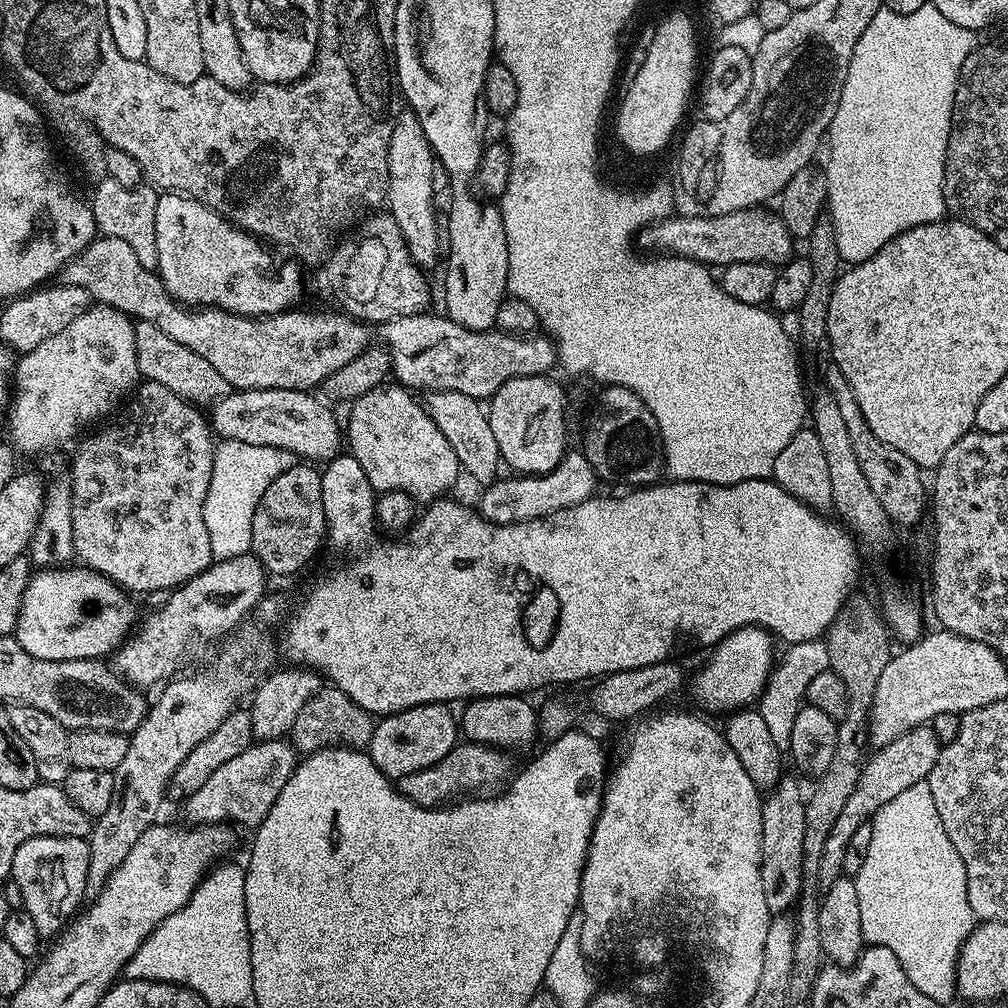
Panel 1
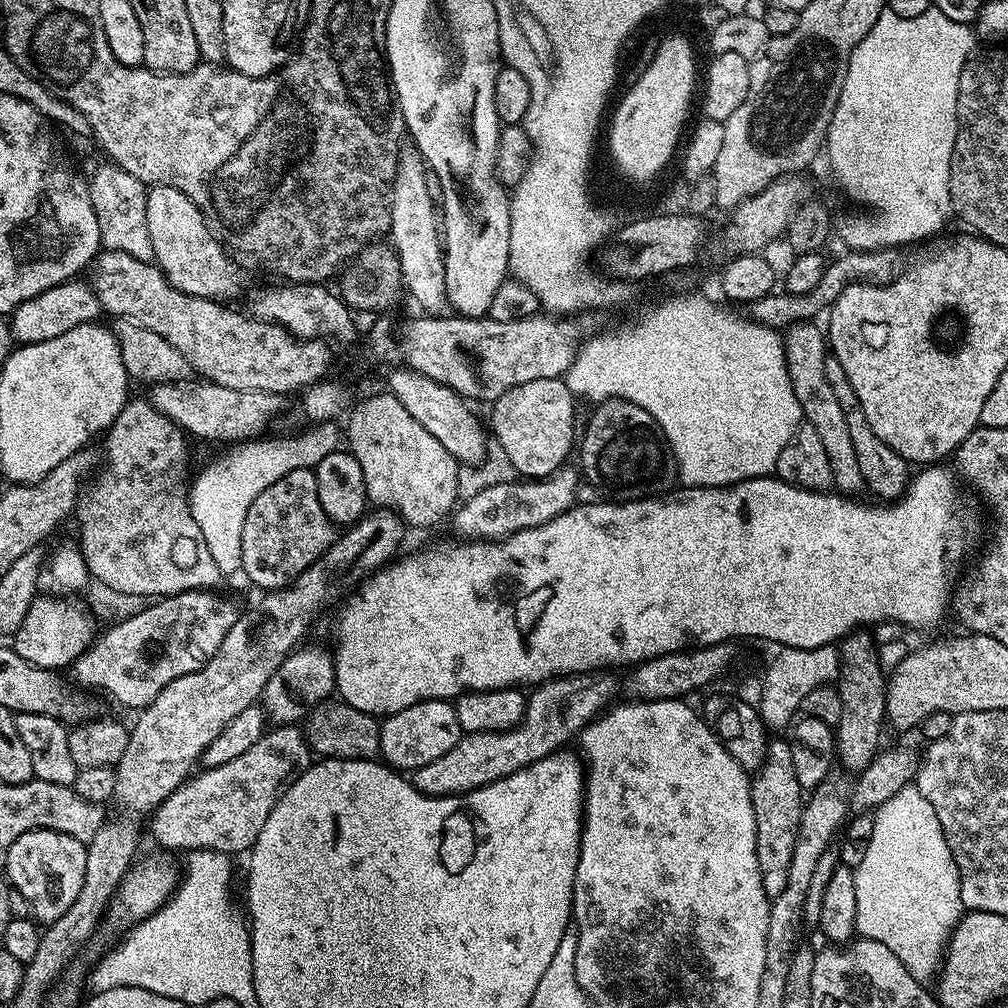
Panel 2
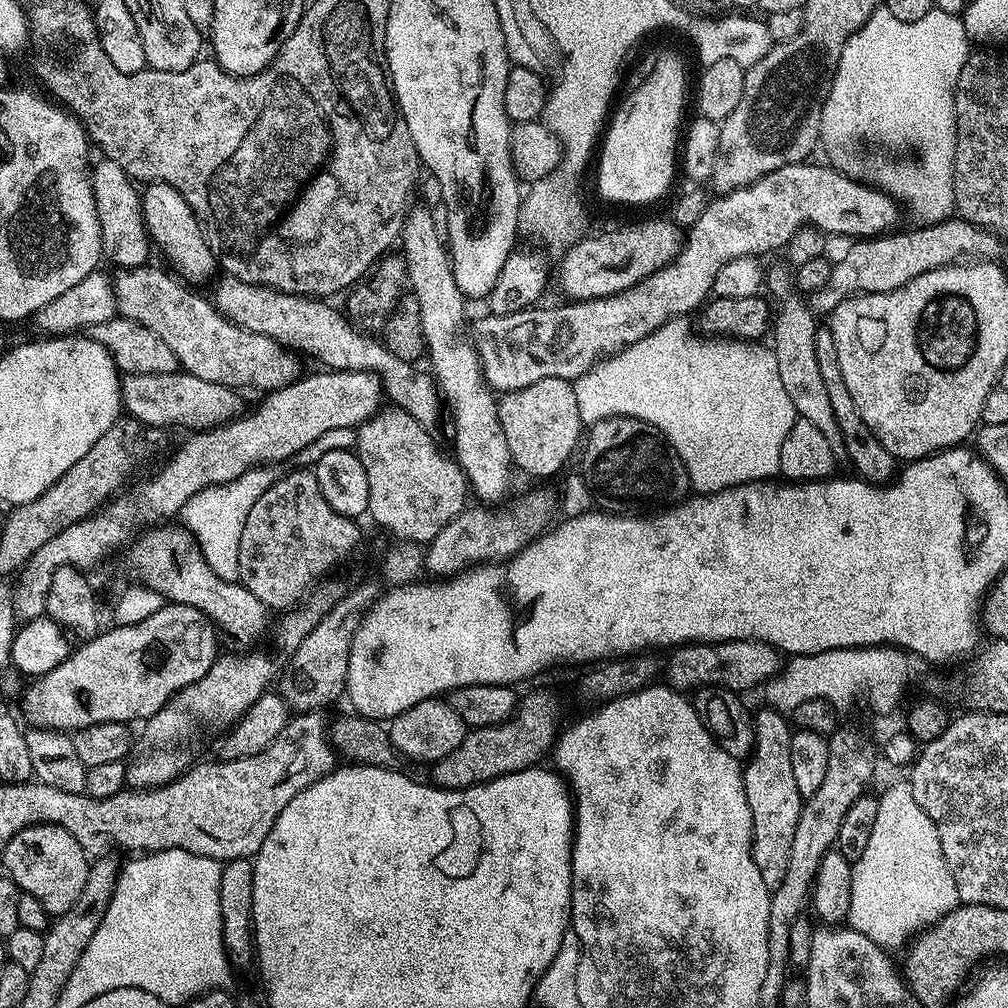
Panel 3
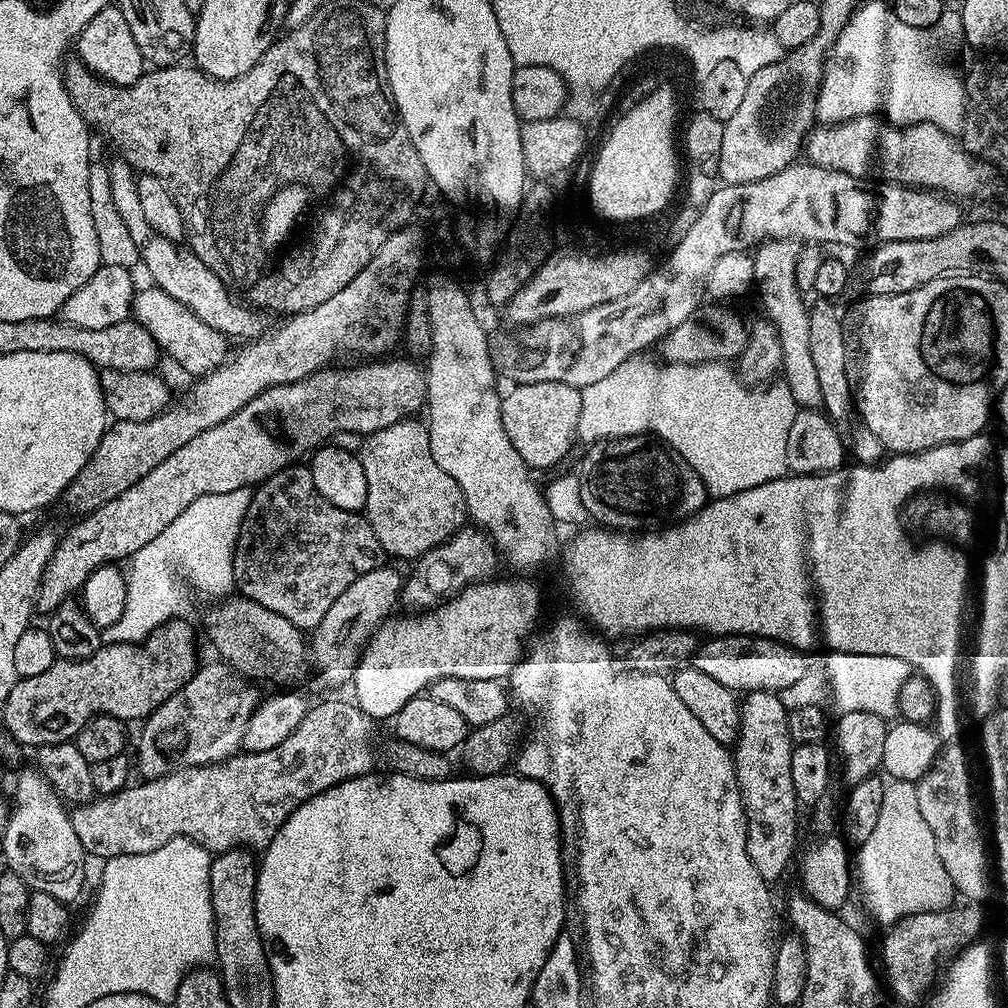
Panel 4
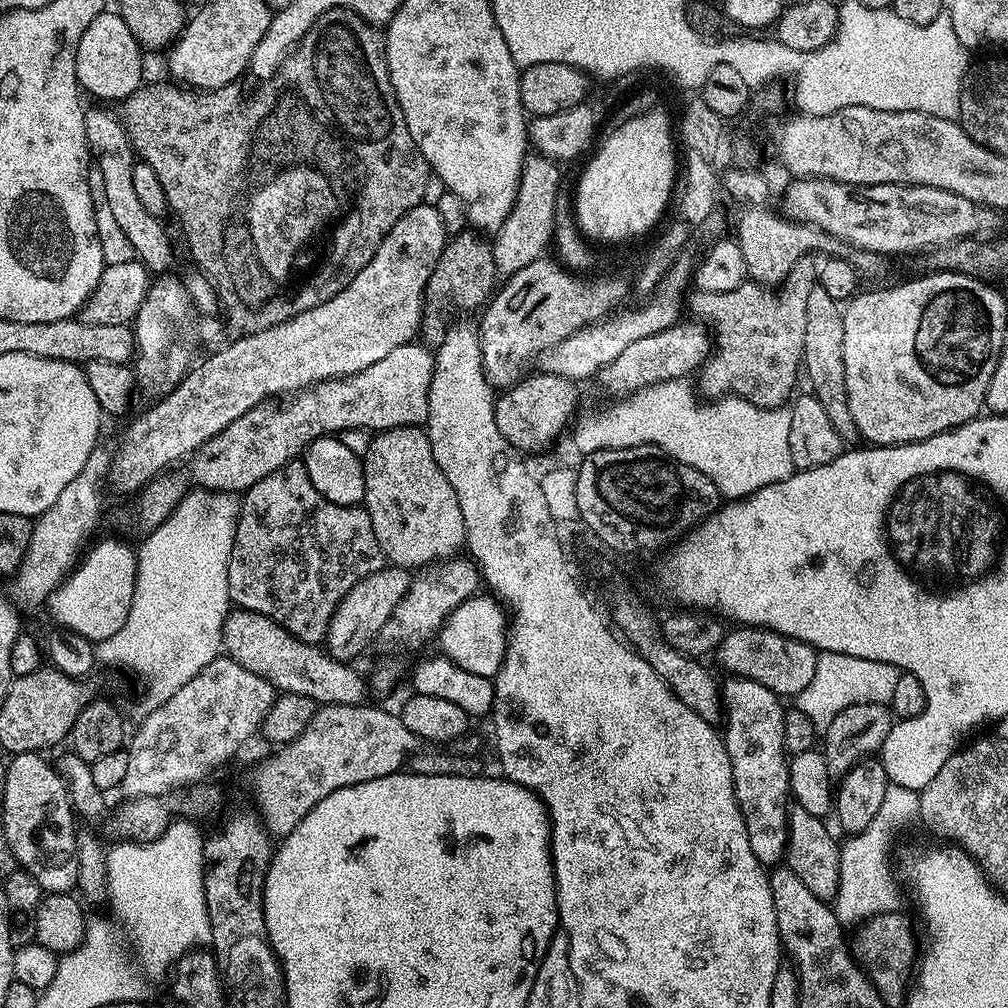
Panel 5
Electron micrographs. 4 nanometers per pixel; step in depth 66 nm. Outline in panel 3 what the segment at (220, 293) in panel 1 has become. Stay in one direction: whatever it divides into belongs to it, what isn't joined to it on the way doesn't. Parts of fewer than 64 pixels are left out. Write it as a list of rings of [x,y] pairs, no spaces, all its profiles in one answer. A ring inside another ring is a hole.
[[[155,182],[143,189],[140,205],[144,215],[144,224],[148,228],[151,243],[156,244],[164,251],[164,256],[176,267],[175,275],[184,276],[208,276],[212,271],[217,271],[216,257],[213,256],[208,243],[204,240],[204,231],[196,221],[195,214],[190,210],[186,198],[174,190],[169,184],[157,184]]]

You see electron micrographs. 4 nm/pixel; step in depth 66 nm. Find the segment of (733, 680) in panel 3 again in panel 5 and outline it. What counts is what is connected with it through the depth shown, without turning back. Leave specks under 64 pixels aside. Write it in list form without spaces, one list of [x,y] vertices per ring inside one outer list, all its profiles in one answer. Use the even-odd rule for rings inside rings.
[[[736,626],[725,631],[722,642],[716,647],[714,660],[732,676],[758,682],[775,696],[795,698],[799,692],[806,690],[806,686],[810,686],[817,655],[817,649],[811,644],[771,632],[768,628]]]

